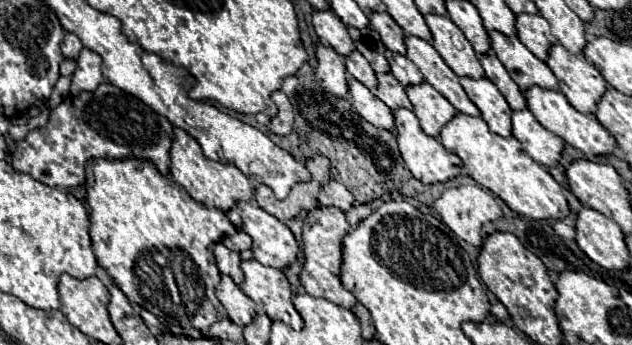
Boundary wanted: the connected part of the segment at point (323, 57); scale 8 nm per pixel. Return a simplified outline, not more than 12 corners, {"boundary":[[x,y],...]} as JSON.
{"boundary":[[318,46],[316,82],[332,96],[346,98],[344,56]]}

